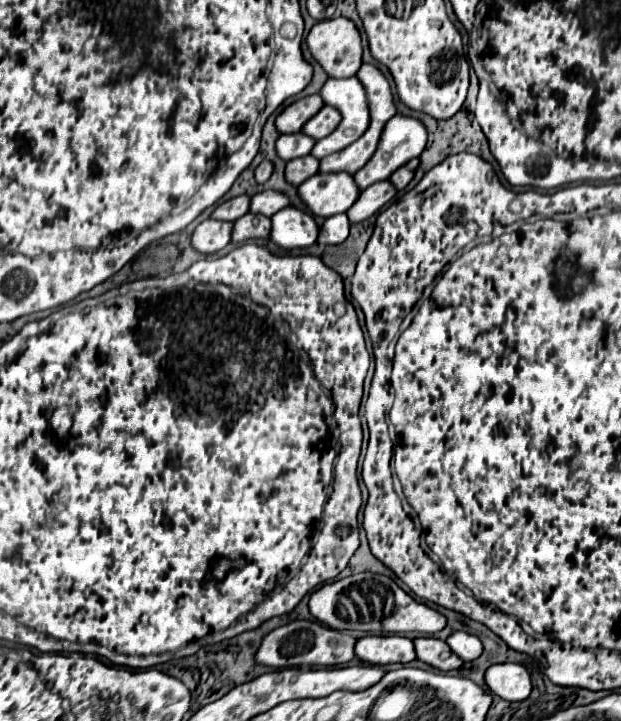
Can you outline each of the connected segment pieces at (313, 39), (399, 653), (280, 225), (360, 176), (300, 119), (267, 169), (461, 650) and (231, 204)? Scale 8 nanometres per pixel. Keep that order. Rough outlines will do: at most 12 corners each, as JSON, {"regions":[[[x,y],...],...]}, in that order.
{"regions":[[[349,18],[317,22],[307,48],[331,78],[361,66]],[[363,636],[355,658],[377,666],[407,664],[405,636]],[[293,206],[271,216],[271,242],[283,250],[315,244],[315,220]],[[393,116],[357,188],[387,180],[427,144],[425,126]],[[319,94],[305,96],[275,118],[279,134],[299,132],[323,108]],[[269,160],[255,168],[255,180],[259,184],[271,176],[273,164]],[[453,632],[451,650],[465,662],[475,660],[483,646],[477,636]],[[249,196],[231,198],[211,218],[235,222],[249,212]]]}

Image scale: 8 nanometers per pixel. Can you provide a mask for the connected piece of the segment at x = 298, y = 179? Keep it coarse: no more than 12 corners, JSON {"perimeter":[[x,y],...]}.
{"perimeter":[[313,156],[289,160],[285,180],[293,186],[317,174]]}

